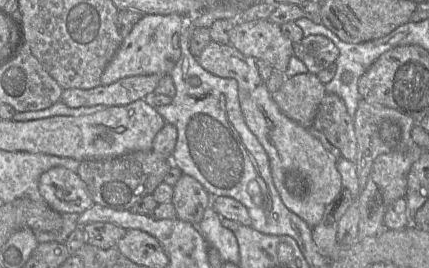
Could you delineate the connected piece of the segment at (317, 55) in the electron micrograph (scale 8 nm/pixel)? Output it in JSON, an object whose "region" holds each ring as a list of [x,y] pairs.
{"region":[[[310,35],[294,43],[294,56],[306,65],[309,72],[318,74],[336,61],[339,49],[323,35]]]}

